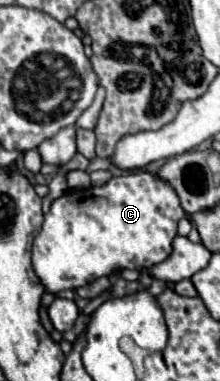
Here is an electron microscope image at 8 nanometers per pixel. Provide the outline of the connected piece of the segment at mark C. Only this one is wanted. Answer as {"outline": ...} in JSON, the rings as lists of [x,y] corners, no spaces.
{"outline":[[[136,171],[112,177],[102,187],[90,187],[82,193],[68,191],[60,199],[56,199],[50,211],[44,217],[42,229],[32,245],[32,269],[46,293],[60,293],[64,289],[78,289],[86,283],[102,275],[112,275],[114,269],[146,269],[152,267],[168,253],[172,253],[172,237],[176,237],[178,221],[186,217],[184,209],[180,209],[180,201],[164,181],[156,181],[154,173]]]}

